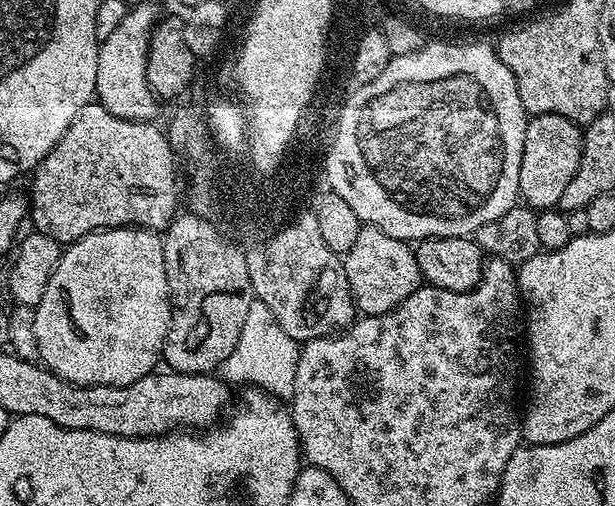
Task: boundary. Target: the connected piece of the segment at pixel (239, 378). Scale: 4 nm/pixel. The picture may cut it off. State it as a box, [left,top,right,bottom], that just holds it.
[224,298,299,401]

